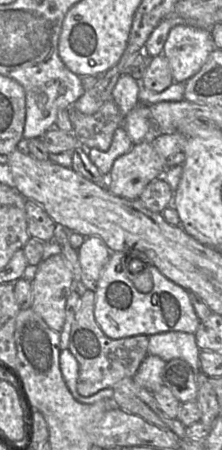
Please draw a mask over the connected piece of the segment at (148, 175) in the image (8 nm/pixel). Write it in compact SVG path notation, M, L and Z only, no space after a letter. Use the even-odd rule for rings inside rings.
M142 141L114 161L105 187L116 196L135 200L152 180L162 179L165 169L151 142Z

